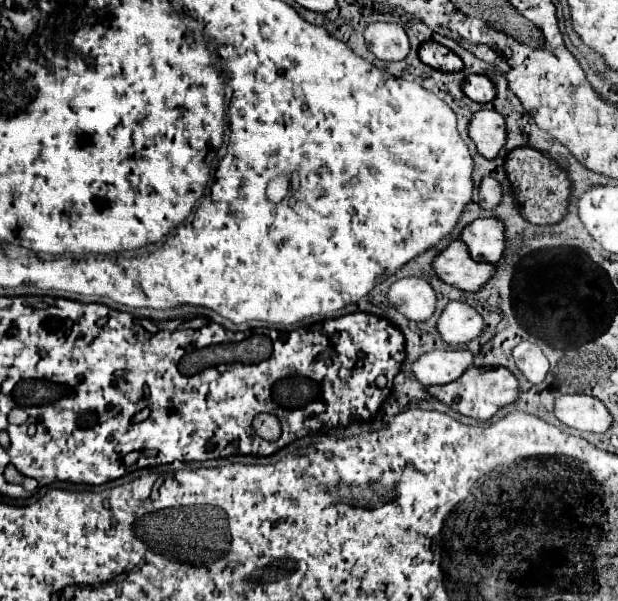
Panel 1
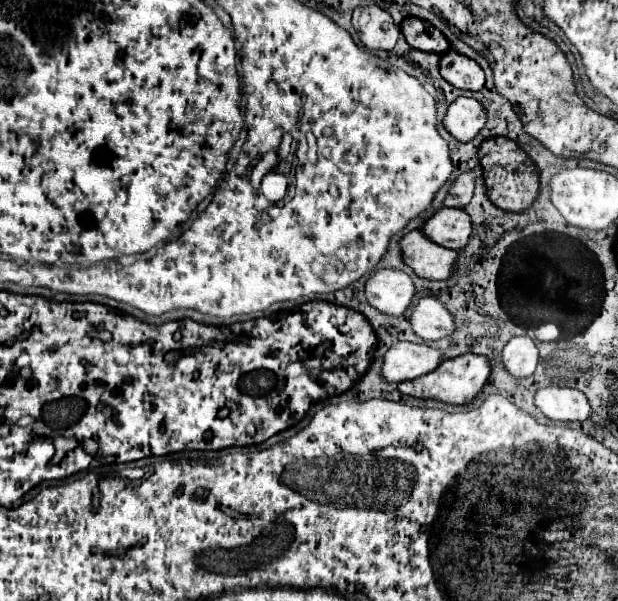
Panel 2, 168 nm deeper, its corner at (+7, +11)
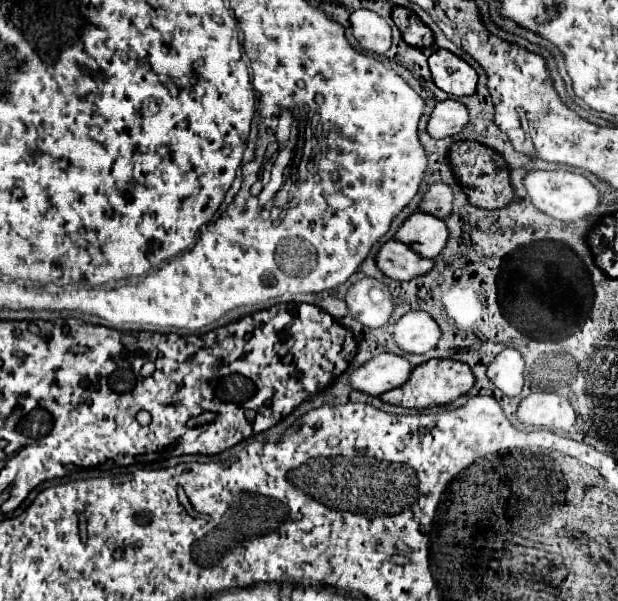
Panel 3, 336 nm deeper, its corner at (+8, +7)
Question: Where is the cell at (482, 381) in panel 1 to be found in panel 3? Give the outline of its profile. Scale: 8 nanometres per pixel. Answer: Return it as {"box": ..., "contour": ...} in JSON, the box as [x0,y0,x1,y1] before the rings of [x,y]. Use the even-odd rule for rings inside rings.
{"box":[379,360,475,408],"contour":[[[429,360],[429,362],[415,366],[405,384],[389,392],[383,392],[379,398],[387,404],[397,404],[405,408],[431,408],[431,406],[453,402],[459,396],[467,394],[473,382],[475,382],[475,376],[471,368],[467,368],[467,364],[457,362],[457,360]]]}

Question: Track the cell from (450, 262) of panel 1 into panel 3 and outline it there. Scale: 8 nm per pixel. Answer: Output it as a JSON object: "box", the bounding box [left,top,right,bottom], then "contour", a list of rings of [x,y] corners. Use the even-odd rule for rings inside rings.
{"box":[375,240,433,280],"contour":[[[389,240],[375,256],[377,268],[391,280],[413,280],[433,268],[433,260],[421,258],[409,246]]]}

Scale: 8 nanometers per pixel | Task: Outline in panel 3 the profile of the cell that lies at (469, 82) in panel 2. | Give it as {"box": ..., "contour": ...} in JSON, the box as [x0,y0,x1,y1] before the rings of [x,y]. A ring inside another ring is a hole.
{"box":[429,50,477,96],"contour":[[[439,50],[429,56],[431,78],[437,88],[451,96],[471,96],[477,86],[475,70],[465,62],[459,60],[455,54]]]}

